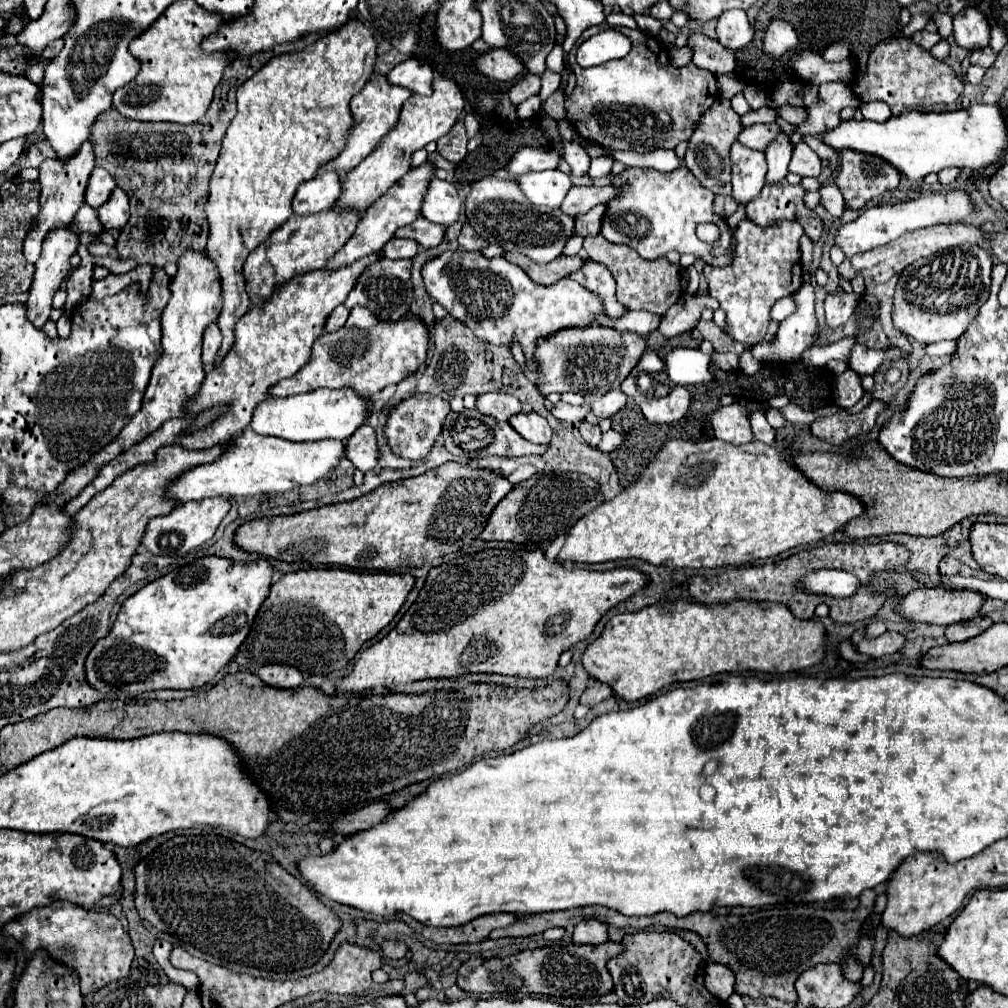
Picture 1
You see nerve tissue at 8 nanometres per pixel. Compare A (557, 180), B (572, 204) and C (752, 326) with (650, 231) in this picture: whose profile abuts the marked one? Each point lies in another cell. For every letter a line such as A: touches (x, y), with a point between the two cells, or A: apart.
A: apart
B: touches (614, 195)
C: touches (724, 265)

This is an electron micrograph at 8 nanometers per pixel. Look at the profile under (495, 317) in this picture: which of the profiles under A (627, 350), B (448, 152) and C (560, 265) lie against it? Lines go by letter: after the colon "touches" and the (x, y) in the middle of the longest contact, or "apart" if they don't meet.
A: touches (554, 333)
B: apart
C: touches (529, 276)

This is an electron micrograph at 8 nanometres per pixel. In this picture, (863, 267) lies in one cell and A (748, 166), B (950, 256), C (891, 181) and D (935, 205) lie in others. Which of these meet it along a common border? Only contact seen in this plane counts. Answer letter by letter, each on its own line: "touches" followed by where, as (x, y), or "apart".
A: apart
B: touches (940, 251)
C: apart
D: touches (902, 235)

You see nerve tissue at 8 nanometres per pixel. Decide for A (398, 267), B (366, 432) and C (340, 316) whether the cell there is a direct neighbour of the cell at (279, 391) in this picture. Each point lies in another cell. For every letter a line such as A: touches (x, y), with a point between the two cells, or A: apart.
A: touches (376, 315)
B: apart
C: touches (341, 326)

